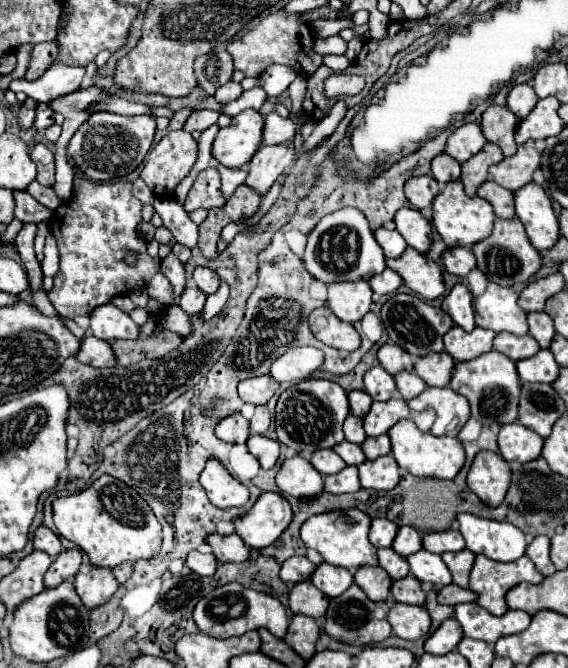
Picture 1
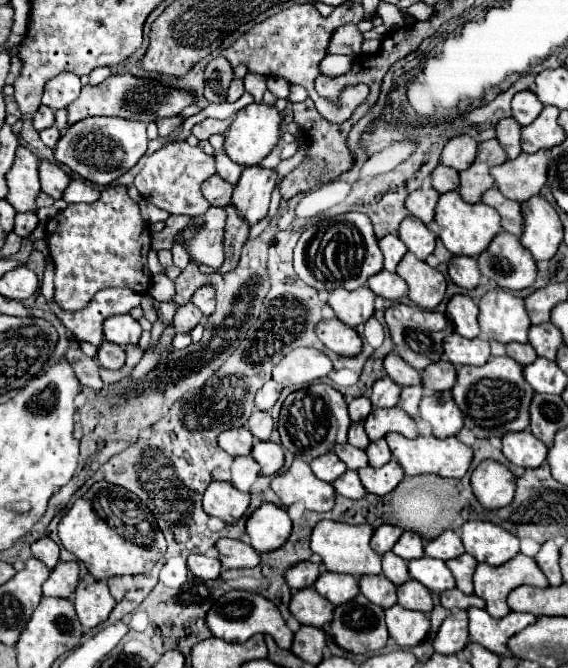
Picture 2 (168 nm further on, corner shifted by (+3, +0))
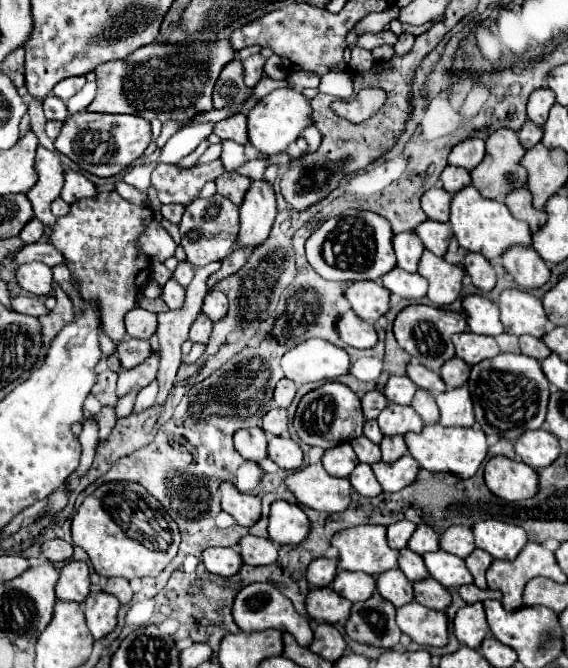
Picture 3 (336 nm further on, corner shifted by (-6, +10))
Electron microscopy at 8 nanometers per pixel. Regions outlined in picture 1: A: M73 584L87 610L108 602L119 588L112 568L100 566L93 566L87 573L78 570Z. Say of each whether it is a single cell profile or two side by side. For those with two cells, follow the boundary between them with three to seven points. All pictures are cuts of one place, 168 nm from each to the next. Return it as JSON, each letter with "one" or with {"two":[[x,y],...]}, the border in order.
{"A":"one"}

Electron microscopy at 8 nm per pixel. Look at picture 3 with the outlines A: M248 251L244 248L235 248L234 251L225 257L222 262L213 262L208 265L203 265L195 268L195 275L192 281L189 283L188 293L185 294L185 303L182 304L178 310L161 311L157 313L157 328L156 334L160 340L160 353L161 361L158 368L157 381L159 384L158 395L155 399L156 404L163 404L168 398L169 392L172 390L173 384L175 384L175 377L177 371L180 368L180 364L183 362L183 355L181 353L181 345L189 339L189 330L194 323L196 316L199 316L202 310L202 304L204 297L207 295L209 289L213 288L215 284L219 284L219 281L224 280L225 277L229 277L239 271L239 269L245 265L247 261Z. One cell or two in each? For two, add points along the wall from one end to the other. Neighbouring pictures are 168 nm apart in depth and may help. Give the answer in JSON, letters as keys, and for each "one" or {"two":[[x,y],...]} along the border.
{"A":{"two":[[221,262],[220,267],[206,280],[206,284],[210,288]]}}

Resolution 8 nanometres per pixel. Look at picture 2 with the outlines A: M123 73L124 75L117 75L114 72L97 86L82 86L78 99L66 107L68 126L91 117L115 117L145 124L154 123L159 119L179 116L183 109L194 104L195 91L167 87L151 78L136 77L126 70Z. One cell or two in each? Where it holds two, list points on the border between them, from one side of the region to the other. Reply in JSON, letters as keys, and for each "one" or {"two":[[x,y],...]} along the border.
{"A":"one"}

